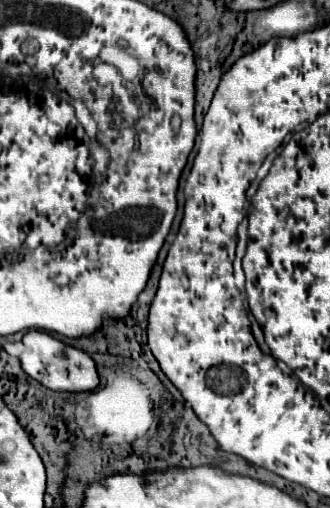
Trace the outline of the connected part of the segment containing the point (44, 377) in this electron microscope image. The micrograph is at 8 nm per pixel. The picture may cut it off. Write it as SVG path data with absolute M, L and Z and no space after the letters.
M41 330L27 331L22 343L24 343L24 353L20 355L22 369L46 389L56 393L80 393L80 391L92 391L100 385L96 363L86 351L70 347Z

